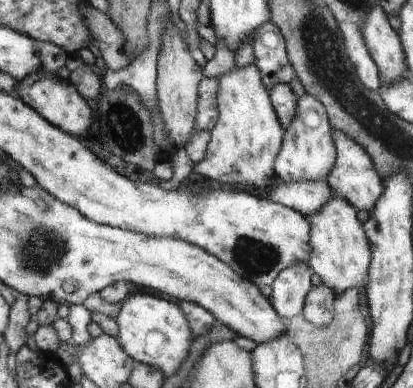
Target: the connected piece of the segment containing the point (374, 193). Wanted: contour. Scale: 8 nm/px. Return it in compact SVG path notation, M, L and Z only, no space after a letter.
M335 130L334 140L335 148L338 148L338 163L327 176L326 182L339 196L354 204L355 208L365 210L368 213L373 212L375 204L379 202L379 198L383 196L383 191L386 190L386 185L383 184L384 179L375 171L370 153L362 145L357 144L355 140L351 140L347 134L338 130Z

